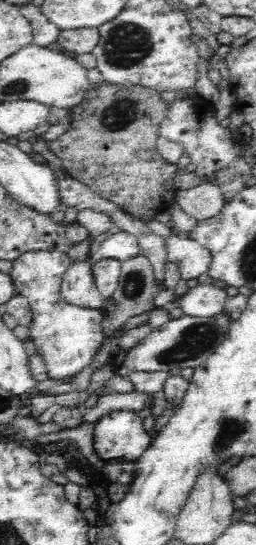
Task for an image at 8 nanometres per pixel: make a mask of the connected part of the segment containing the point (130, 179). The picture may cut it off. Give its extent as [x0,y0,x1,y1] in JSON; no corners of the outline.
[48,85,179,219]

